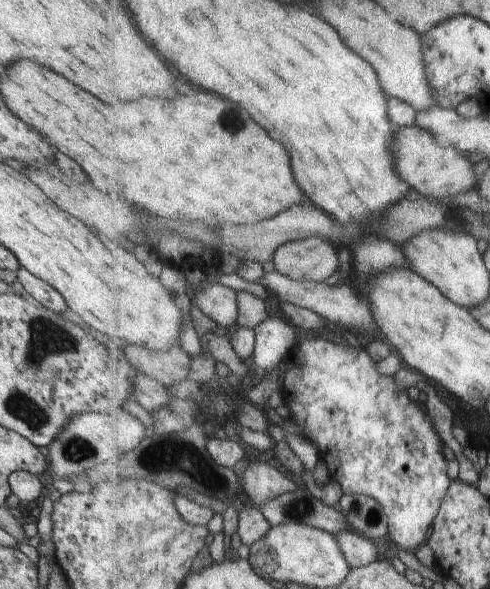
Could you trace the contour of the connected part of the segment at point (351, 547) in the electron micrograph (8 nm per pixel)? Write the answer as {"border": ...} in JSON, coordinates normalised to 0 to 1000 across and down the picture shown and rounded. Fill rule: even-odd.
{"border":[[[716,896],[712,902],[694,903],[688,910],[720,963],[747,963],[773,947],[773,927],[741,905],[722,903]]]}

